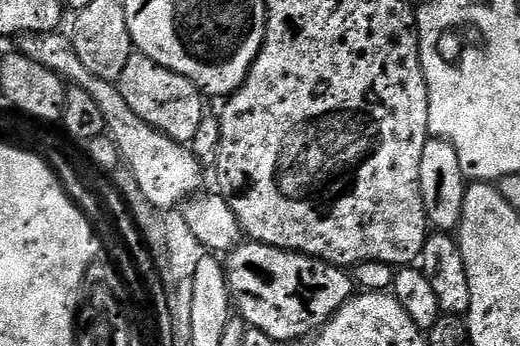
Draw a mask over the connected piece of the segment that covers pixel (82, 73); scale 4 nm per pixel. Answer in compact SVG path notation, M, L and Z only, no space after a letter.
M63 32L49 34L25 34L18 39L18 53L29 60L52 70L64 83L80 86L93 96L105 115L106 133L113 139L119 149L122 165L128 166L137 178L146 199L162 212L174 211L176 207L194 198L204 189L203 174L205 167L191 155L190 149L182 142L174 142L160 130L155 130L129 104L125 104L125 96L121 96L118 85L109 80L101 80L101 76L93 76L89 68L85 68L81 56L73 48L70 37Z

